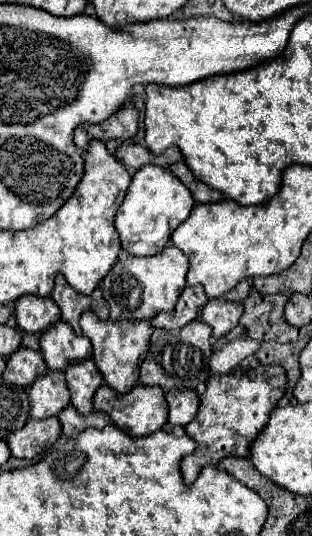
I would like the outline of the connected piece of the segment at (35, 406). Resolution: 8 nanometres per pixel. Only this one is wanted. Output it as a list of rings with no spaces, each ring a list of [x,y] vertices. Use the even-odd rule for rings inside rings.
[[[49,372],[47,376],[37,378],[29,388],[29,404],[31,418],[43,420],[57,416],[69,404],[69,390],[63,372]]]

